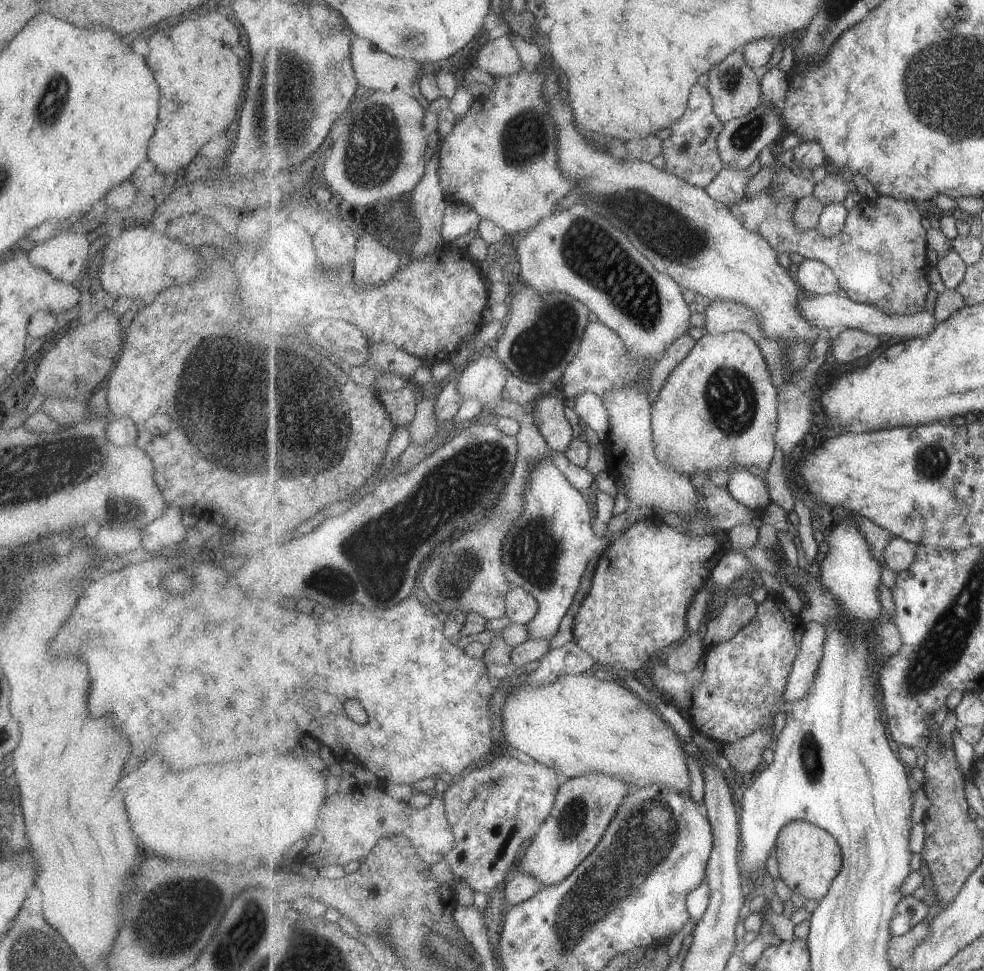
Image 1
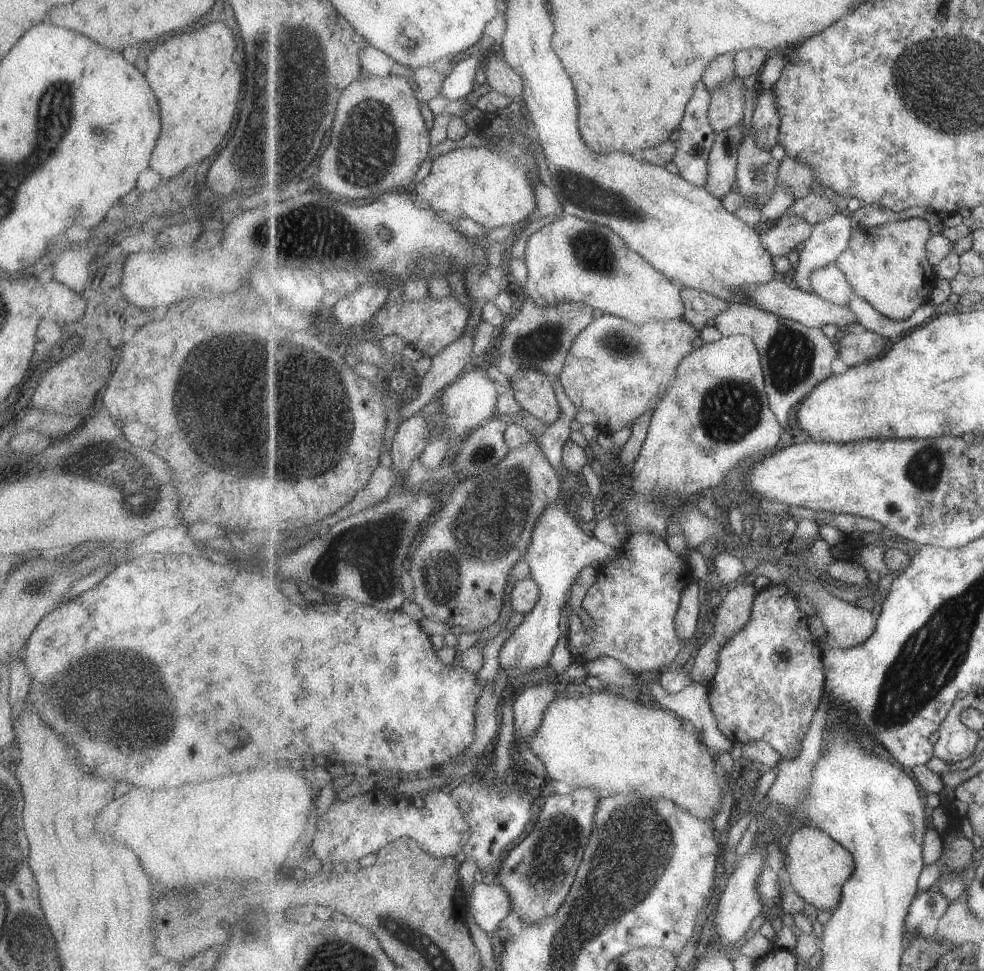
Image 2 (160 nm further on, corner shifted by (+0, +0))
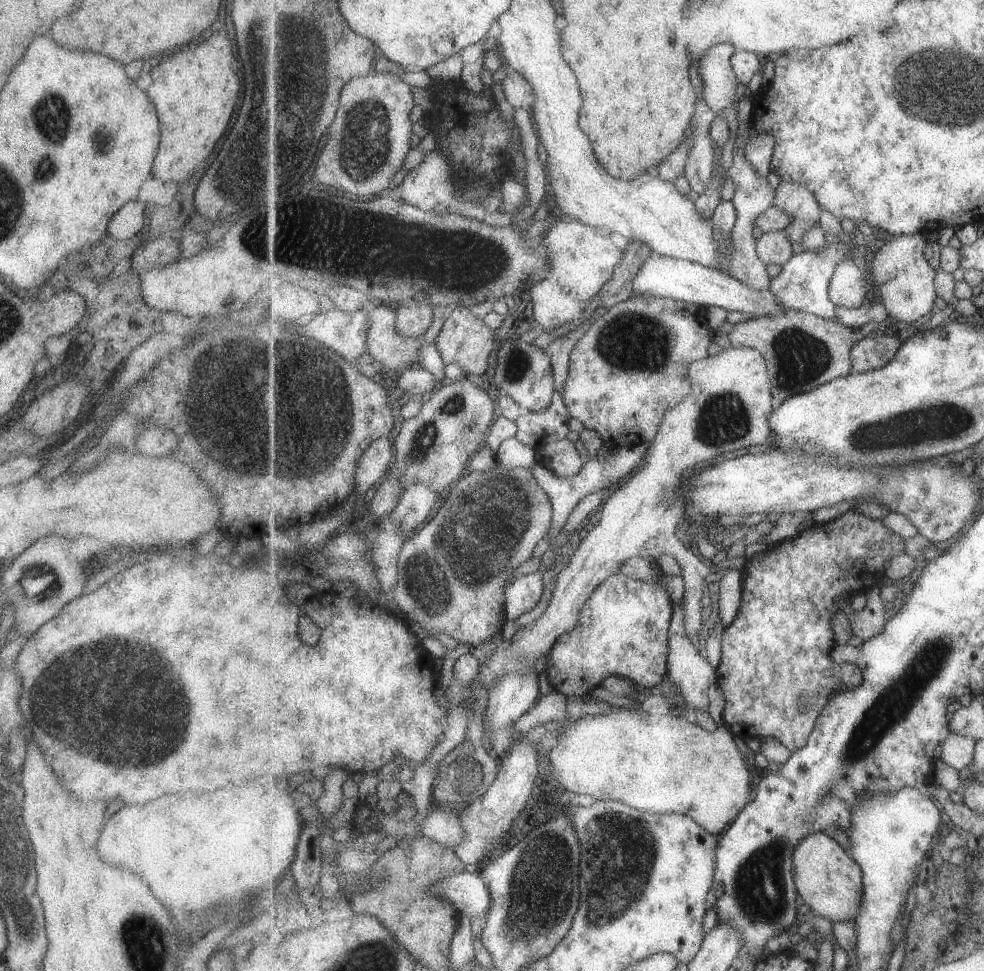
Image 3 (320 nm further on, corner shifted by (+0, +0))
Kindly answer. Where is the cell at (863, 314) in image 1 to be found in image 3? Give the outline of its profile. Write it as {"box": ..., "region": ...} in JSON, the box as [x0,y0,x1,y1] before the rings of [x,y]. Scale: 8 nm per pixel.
{"box":[633,253,785,316],"region":[[[651,253],[633,278],[633,288],[637,295],[667,297],[697,307],[719,306],[727,311],[747,312],[752,316],[767,316],[785,311],[778,297],[770,288],[760,291],[743,284],[727,272],[703,266],[687,259],[678,259]]]}

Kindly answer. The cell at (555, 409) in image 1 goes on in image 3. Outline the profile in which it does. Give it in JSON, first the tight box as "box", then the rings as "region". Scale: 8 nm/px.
{"box":[493,337,556,411],"region":[[[507,337],[498,350],[493,388],[501,388],[528,411],[540,411],[550,406],[556,393],[554,366],[550,354],[535,343],[521,342],[519,337]]]}

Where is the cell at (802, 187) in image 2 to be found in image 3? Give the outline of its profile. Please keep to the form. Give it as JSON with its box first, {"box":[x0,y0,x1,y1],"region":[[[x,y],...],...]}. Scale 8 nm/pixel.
{"box":[774,181,821,255],"region":[[[781,181],[774,204],[792,216],[791,224],[784,229],[793,243],[793,255],[805,252],[805,235],[819,224],[821,207],[817,197],[803,185]]]}

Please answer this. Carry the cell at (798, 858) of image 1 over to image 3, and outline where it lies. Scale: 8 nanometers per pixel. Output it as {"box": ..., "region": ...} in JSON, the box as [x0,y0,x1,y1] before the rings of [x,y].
{"box":[794,833,864,924],"region":[[[815,833],[806,836],[795,851],[794,871],[798,894],[809,905],[812,913],[819,914],[834,924],[851,921],[862,910],[864,870],[831,835]]]}

